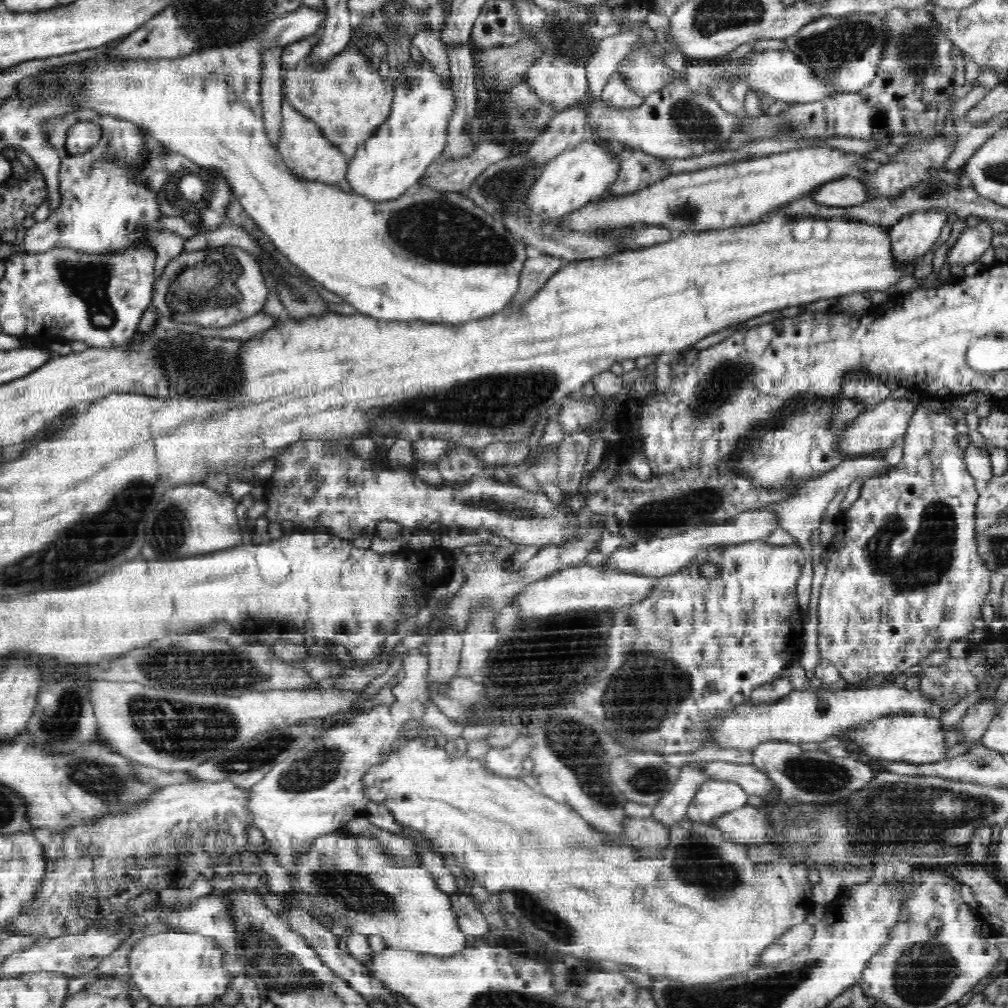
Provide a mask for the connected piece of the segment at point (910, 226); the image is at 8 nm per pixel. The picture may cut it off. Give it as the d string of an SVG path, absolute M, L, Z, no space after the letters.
M930 210L911 213L889 228L891 251L897 266L912 268L912 264L941 241L948 229L946 211Z

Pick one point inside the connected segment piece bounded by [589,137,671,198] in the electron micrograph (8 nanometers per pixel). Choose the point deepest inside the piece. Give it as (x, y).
(637, 170)

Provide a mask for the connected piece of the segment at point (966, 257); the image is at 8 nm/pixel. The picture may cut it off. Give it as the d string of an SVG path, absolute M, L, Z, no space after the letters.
M981 220L976 226L966 227L947 252L946 262L964 267L976 262L990 248L993 236L992 227L985 220Z

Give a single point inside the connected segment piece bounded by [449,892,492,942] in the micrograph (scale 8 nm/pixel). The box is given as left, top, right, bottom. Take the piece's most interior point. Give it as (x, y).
(472, 922)

